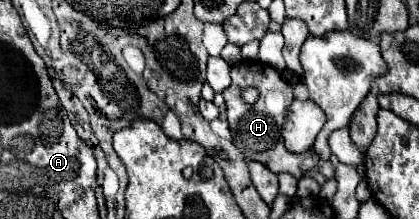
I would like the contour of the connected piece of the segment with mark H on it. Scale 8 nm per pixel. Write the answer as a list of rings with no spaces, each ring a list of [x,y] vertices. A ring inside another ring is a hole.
[[[237,63],[231,67],[231,79],[233,79],[231,87],[223,93],[225,105],[227,105],[229,129],[231,129],[235,147],[247,157],[247,161],[259,161],[265,167],[269,167],[273,173],[291,173],[297,179],[303,177],[313,167],[317,167],[319,155],[313,149],[295,155],[295,153],[289,153],[283,145],[281,125],[293,101],[293,91],[291,91],[291,85],[287,85],[281,79],[279,71],[263,63]],[[249,85],[261,91],[261,99],[253,107],[247,107],[247,103],[241,103],[241,89]]]

